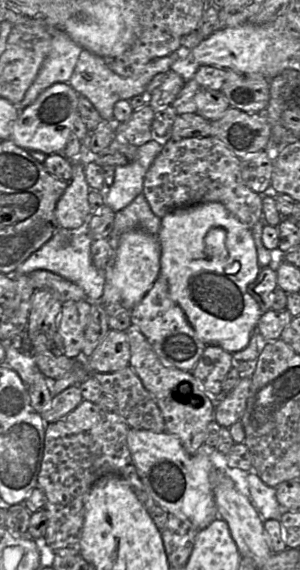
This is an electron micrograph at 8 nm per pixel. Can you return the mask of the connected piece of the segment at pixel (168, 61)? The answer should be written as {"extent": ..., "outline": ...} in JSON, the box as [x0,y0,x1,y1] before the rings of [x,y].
{"extent":[68,49,177,123],"outline":[[[82,49],[68,84],[92,103],[103,120],[111,123],[112,120],[116,121],[113,116],[113,108],[117,101],[129,101],[134,96],[142,95],[151,79],[158,73],[170,70],[177,60],[176,52],[174,52],[169,56],[150,61],[134,76],[122,77],[109,69],[104,58]]]}

